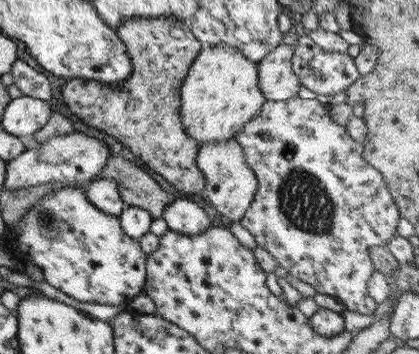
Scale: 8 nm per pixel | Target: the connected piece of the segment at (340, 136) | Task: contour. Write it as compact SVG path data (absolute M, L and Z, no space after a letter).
M297 95L287 100L265 100L257 111L257 114L247 124L243 124L241 130L235 132L233 137L241 148L244 157L243 160L256 177L256 190L253 200L251 200L249 208L238 222L241 222L241 226L253 236L256 246L261 246L265 252L269 252L273 256L276 266L285 268L288 274L291 274L291 276L294 276L297 280L301 280L305 284L309 284L309 286L313 287L315 293L338 299L338 302L341 302L347 310L364 315L373 314L376 304L366 290L366 280L372 275L374 268L369 258L369 251L367 252L367 250L373 248L373 246L383 247L397 234L397 220L400 217L398 215L399 211L387 190L381 174L363 160L363 147L361 144L358 144L349 137L345 126L332 122L328 112L328 106L319 103L317 99L301 99Z

